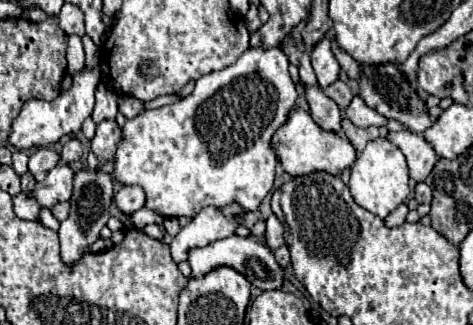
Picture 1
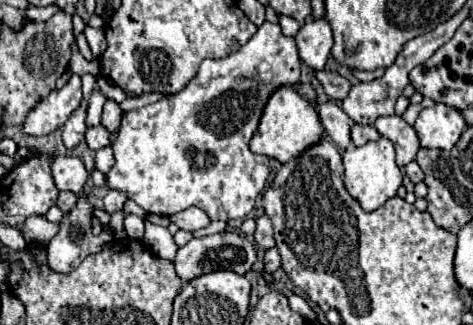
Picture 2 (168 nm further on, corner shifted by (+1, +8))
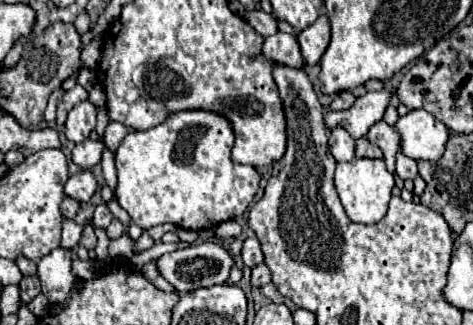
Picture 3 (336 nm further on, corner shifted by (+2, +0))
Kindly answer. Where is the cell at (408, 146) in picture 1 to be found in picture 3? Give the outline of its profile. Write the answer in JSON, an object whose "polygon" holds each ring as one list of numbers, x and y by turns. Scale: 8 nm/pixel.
{"polygon":[[376,122,366,138,370,140,370,144,378,146,382,152,384,152,384,160,386,160,386,168,394,174,394,160,396,160,396,152,400,152,398,148,398,134,394,132,392,126,388,126,386,122]]}

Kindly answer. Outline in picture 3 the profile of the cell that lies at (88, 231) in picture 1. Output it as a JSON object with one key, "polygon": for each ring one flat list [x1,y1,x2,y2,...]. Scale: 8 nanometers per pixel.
{"polygon":[[64,248,52,250,38,264,38,276,42,282,42,294,50,304,64,302,70,294,74,274,72,274,72,252]]}

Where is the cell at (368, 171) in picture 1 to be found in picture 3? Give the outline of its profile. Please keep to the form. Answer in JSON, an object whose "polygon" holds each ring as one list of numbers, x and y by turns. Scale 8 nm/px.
{"polygon":[[354,158,350,162,340,162,334,172,334,186,340,196,340,202,352,222,360,224,376,224,384,218,392,188,394,176,386,170,384,160,370,160,370,158]]}

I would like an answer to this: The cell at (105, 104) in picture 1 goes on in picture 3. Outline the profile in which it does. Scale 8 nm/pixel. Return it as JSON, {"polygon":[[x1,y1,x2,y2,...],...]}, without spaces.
{"polygon":[[110,122,108,128,106,128,106,132,104,132,104,142,106,142,106,146,108,146,112,152,116,152,116,148,120,146,120,142,124,140,126,134,128,134,128,128,126,128,124,124]]}

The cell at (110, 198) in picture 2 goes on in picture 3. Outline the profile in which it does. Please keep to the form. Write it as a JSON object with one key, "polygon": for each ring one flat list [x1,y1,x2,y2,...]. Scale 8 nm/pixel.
{"polygon":[[98,204,96,210,94,210,94,216,92,216,92,224,94,224,96,228,106,228,112,218,114,218,114,216,112,216,112,212,108,210,108,206,106,206,106,204]]}

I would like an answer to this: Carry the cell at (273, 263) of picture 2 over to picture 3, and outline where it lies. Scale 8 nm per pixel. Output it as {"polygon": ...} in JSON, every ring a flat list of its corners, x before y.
{"polygon":[[258,264,256,268,252,268,252,276,250,276,250,284,252,286,266,286,270,282,270,270,266,268,266,264]]}

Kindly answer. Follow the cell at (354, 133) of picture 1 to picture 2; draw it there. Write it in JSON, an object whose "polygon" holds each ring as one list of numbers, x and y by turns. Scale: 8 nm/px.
{"polygon":[[351,124,351,140,355,146,363,146,369,140,377,140,379,132,375,126,363,126,363,124]]}

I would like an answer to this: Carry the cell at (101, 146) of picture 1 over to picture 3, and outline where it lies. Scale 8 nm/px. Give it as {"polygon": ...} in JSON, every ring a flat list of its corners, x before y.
{"polygon":[[84,140,76,144,72,150,72,162,82,170,88,170,100,164,100,156,102,156,102,142,98,140]]}

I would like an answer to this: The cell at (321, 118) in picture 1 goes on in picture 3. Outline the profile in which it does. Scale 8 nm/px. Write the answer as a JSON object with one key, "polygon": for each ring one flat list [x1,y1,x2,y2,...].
{"polygon":[[334,128,330,132,328,146,330,146,330,152,336,158,336,162,350,162,354,158,356,140,352,140,352,136,344,128]]}

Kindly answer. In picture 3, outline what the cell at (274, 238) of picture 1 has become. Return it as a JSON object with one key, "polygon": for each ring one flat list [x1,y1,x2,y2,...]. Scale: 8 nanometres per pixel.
{"polygon":[[246,238,244,246,242,246,242,262,248,268,254,268,262,262,262,250,256,238]]}

